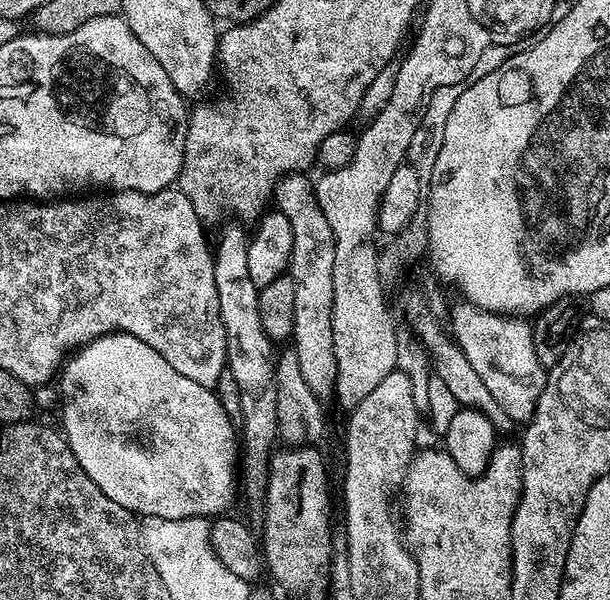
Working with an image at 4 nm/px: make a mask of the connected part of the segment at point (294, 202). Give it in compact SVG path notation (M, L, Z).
M304 172L289 173L277 183L273 191L273 201L276 212L287 215L287 223L291 223L291 247L293 254L289 260L287 276L295 283L295 311L293 312L292 348L299 359L299 369L303 379L307 379L307 387L315 391L315 395L322 399L334 396L333 388L337 378L335 367L335 347L333 346L333 332L331 331L331 307L335 295L335 283L331 283L331 275L335 275L335 235L327 223L323 210L319 207L317 190L312 180L305 178Z

